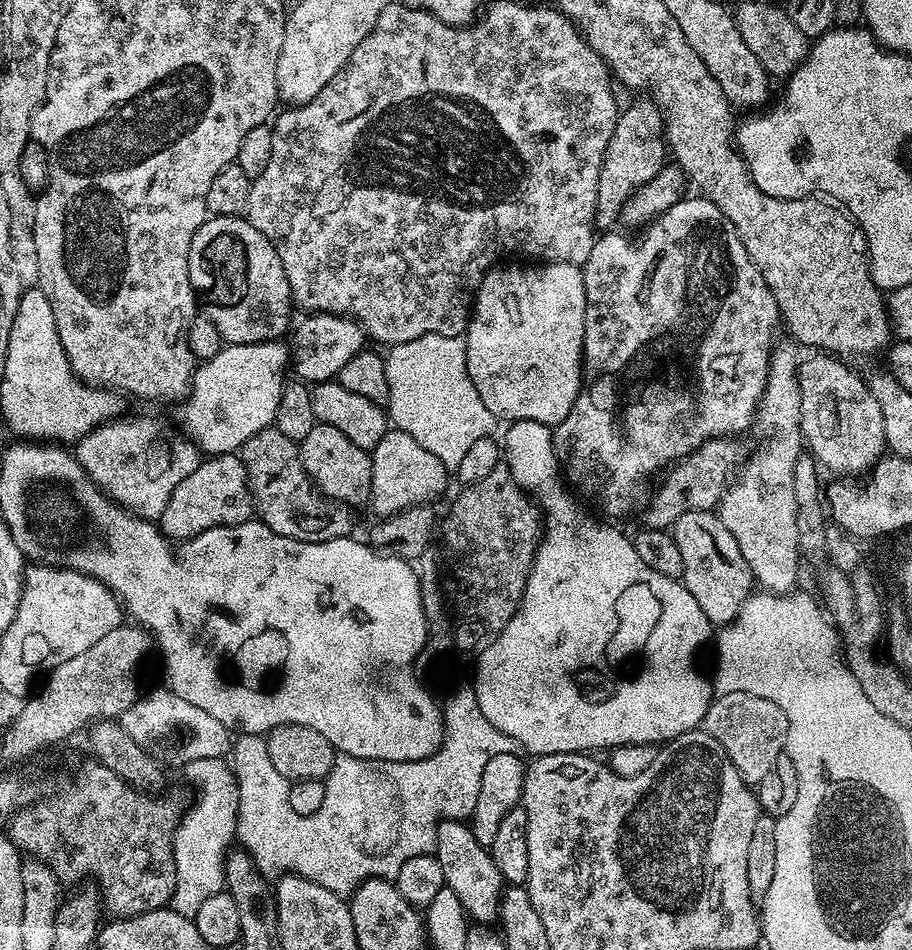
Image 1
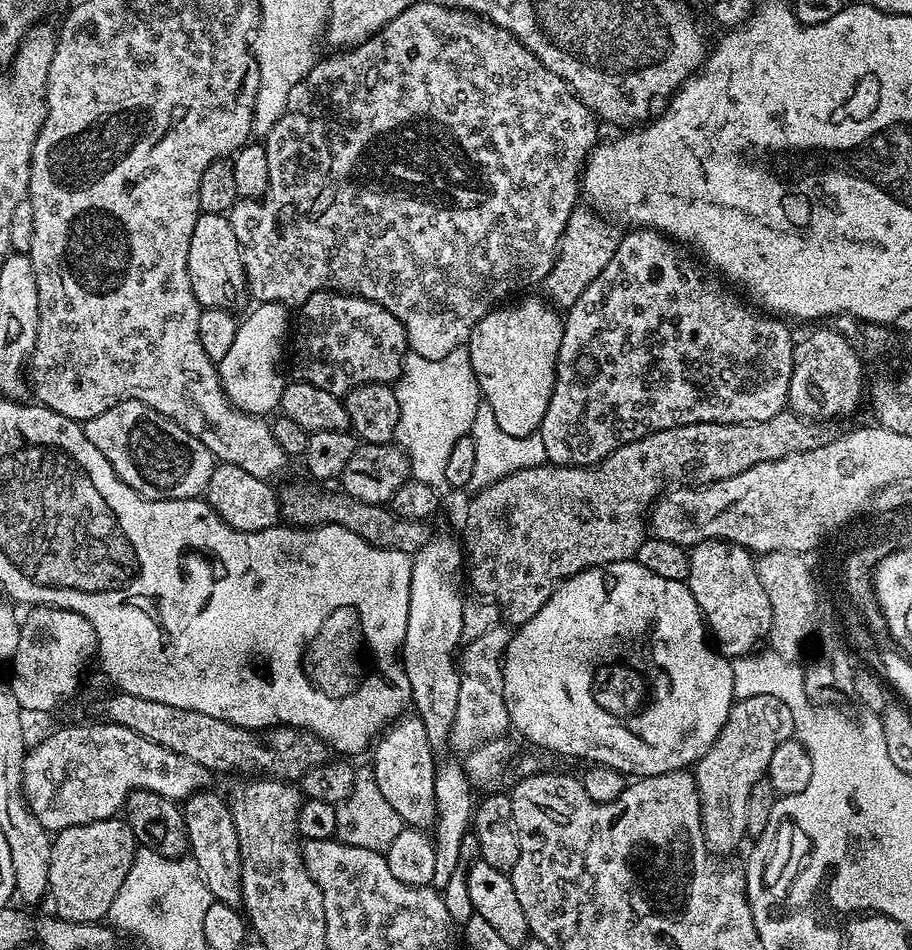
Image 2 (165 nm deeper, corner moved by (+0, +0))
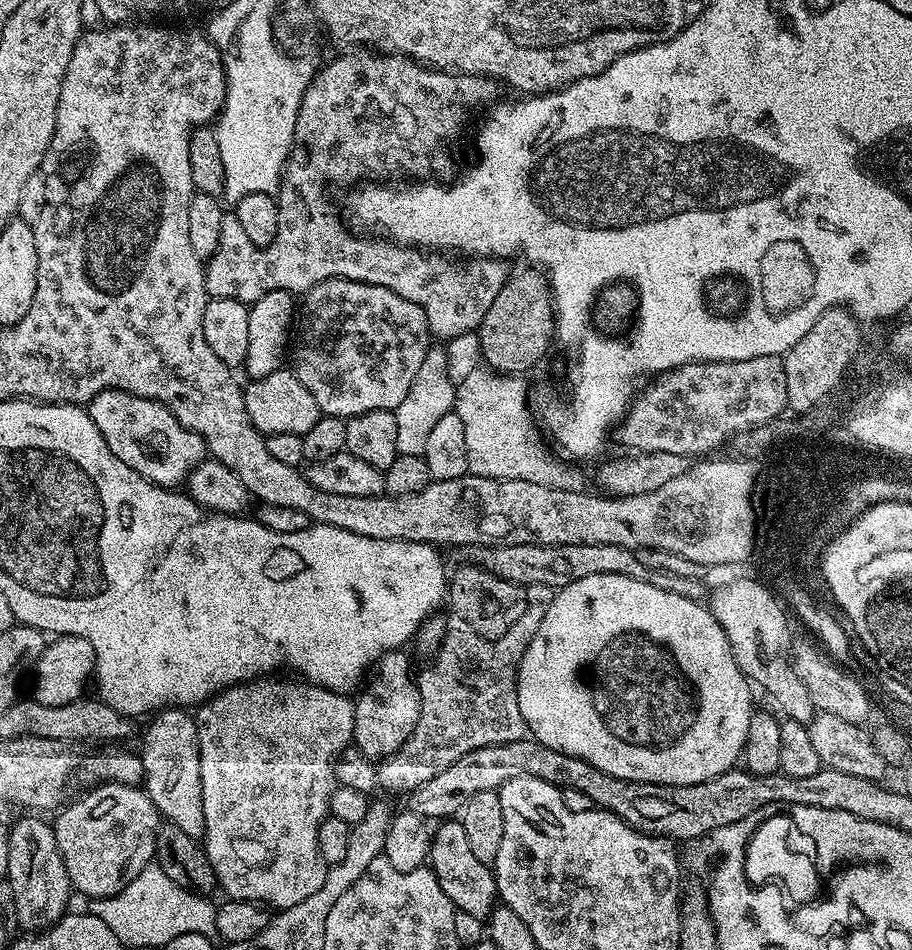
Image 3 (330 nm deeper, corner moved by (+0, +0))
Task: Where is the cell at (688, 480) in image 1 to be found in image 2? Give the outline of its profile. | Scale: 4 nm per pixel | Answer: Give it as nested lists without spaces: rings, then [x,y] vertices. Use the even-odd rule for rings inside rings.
[[[785,410],[774,414],[774,418],[766,418],[766,422],[742,422],[741,424],[687,424],[677,428],[667,428],[651,432],[648,436],[638,438],[629,444],[623,444],[618,450],[614,450],[604,460],[599,460],[591,468],[562,468],[558,464],[545,462],[536,468],[518,469],[516,472],[508,473],[502,479],[486,485],[472,496],[473,500],[468,504],[468,517],[464,520],[464,538],[462,537],[462,548],[466,553],[466,576],[476,588],[479,595],[489,597],[500,605],[500,615],[509,625],[519,626],[526,623],[554,594],[559,584],[563,584],[574,574],[585,572],[588,568],[600,568],[603,564],[613,564],[619,560],[631,560],[636,555],[638,546],[646,539],[646,513],[656,503],[658,497],[669,486],[679,482],[684,486],[699,486],[702,484],[713,484],[722,478],[734,478],[734,474],[742,474],[742,470],[750,470],[750,466],[758,466],[758,462],[774,462],[786,458],[795,452],[814,450],[818,446],[826,446],[835,440],[838,435],[837,425],[832,422],[817,422],[796,415],[791,410]]]

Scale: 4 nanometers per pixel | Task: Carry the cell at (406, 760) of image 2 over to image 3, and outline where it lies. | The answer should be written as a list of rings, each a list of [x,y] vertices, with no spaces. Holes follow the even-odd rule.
[[[404,650],[385,652],[375,665],[370,679],[363,685],[363,688],[365,687],[364,693],[358,698],[355,697],[354,734],[352,738],[355,751],[361,752],[367,760],[379,762],[388,759],[389,756],[393,756],[404,745],[406,738],[410,738],[414,726],[418,726],[420,686],[414,672],[412,676],[412,660],[406,653],[407,651]]]

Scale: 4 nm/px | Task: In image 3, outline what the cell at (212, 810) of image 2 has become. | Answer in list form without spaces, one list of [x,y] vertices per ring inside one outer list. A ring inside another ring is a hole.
[[[162,708],[149,720],[144,745],[138,748],[144,771],[142,787],[167,823],[191,836],[203,837],[206,814],[202,814],[202,766],[195,715],[183,708]]]

